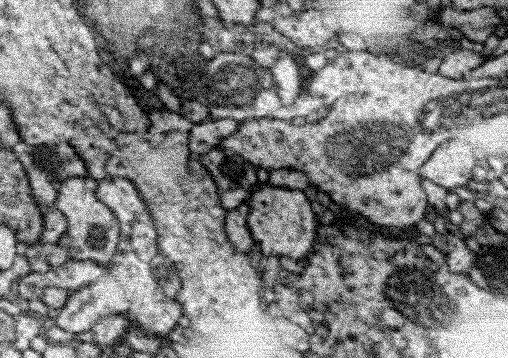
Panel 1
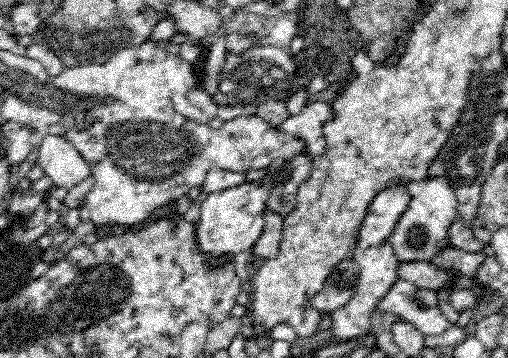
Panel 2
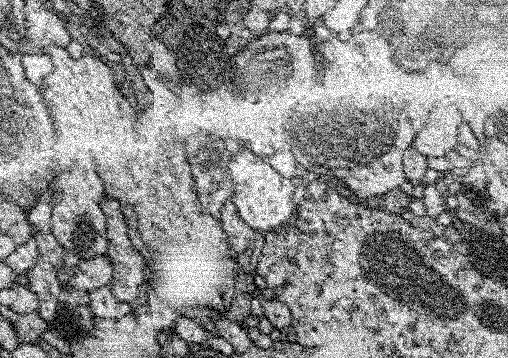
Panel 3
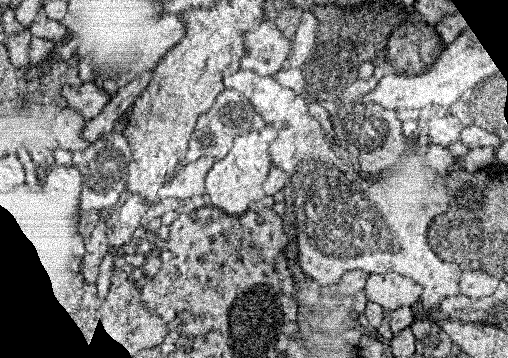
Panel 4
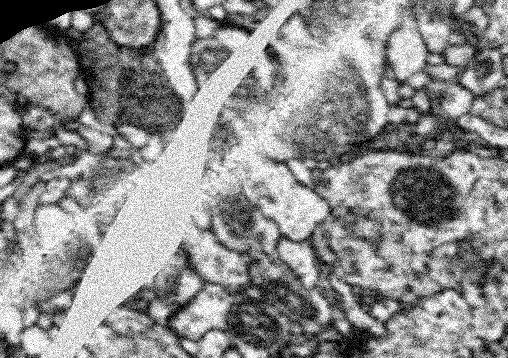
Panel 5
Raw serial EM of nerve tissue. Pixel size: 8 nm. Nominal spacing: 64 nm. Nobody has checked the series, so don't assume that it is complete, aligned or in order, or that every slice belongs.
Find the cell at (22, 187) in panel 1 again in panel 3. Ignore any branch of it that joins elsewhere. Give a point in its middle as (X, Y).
(12, 221)

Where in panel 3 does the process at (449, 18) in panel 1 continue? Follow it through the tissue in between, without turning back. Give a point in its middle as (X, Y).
(490, 15)

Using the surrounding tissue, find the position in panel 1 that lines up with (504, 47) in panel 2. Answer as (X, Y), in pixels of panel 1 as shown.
(0, 48)

